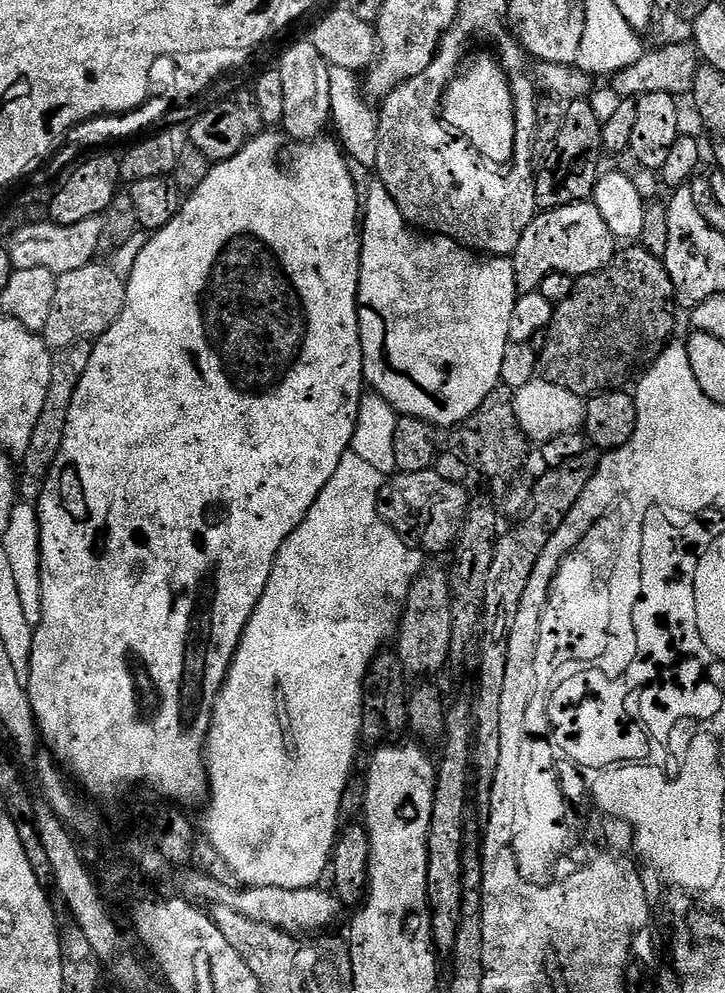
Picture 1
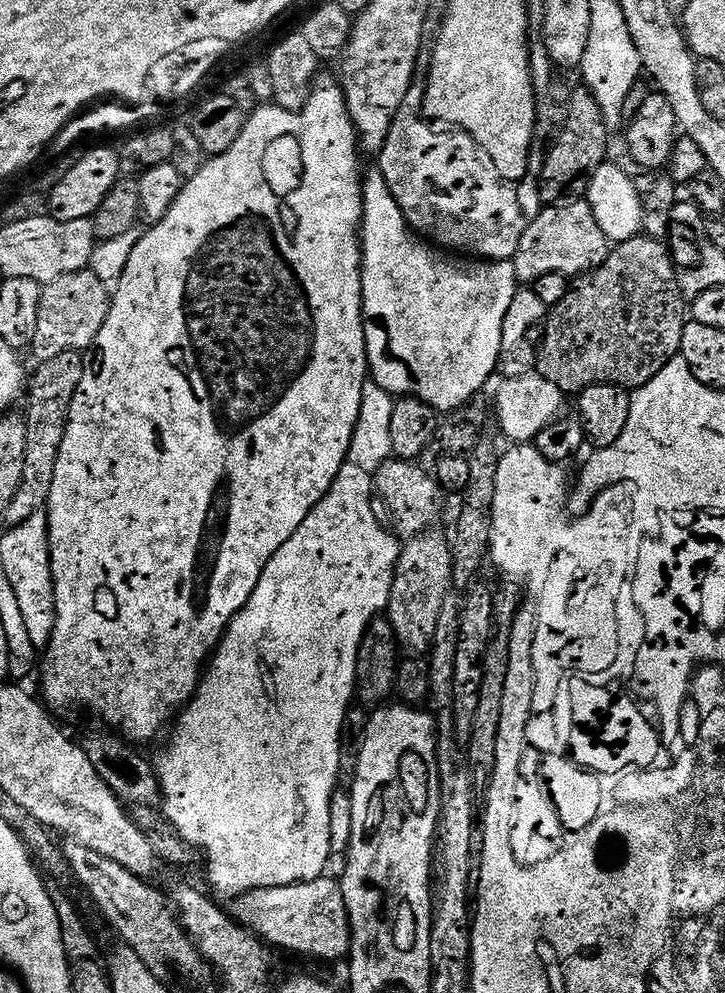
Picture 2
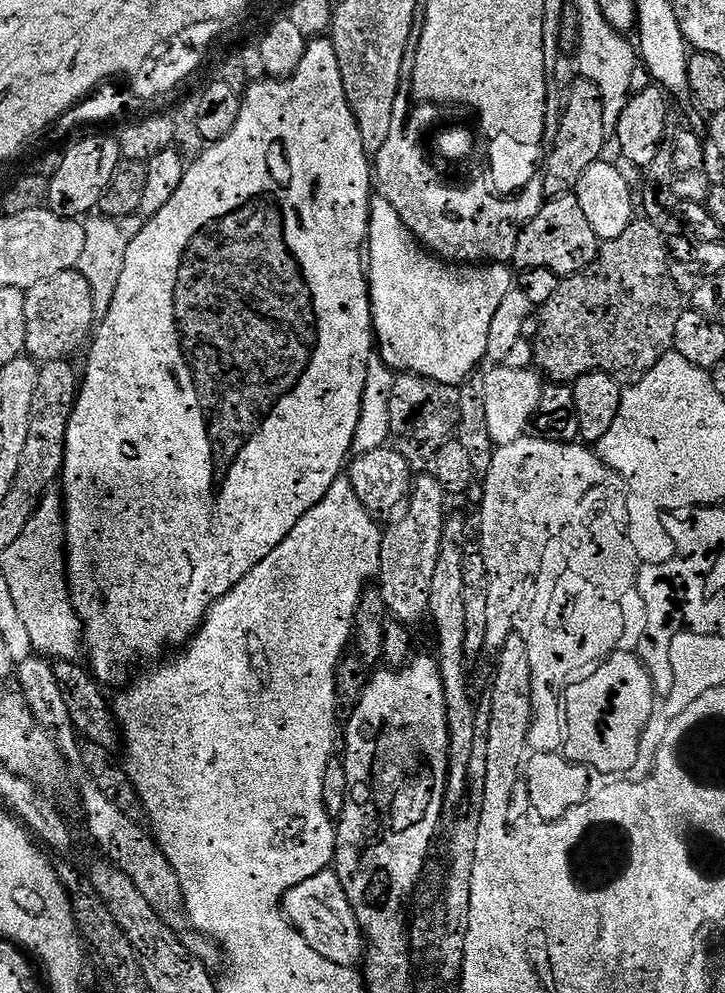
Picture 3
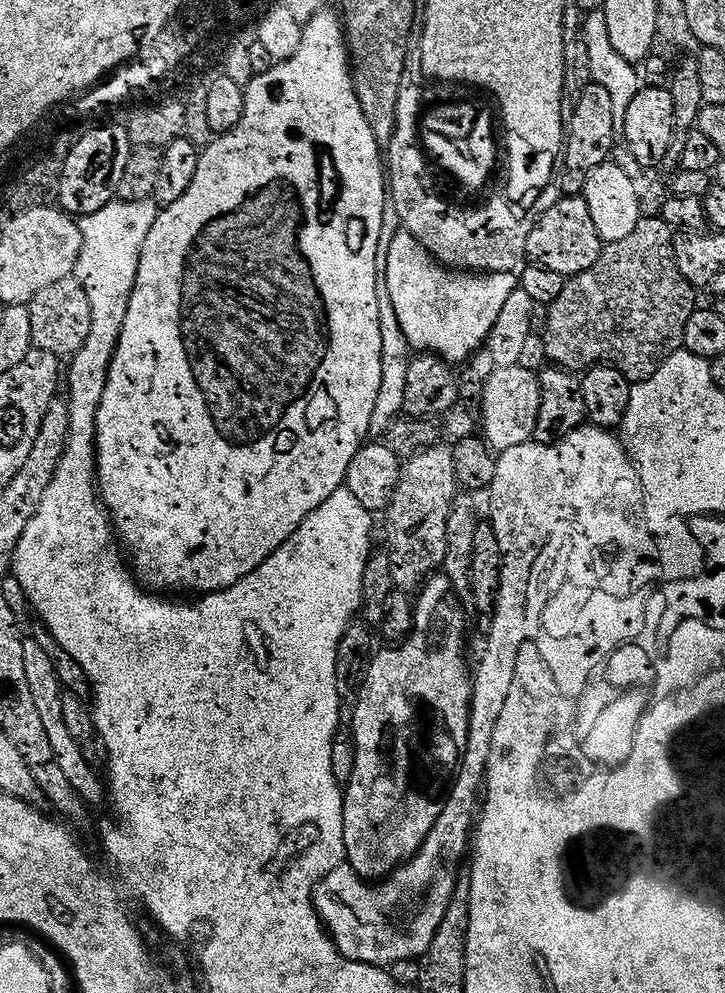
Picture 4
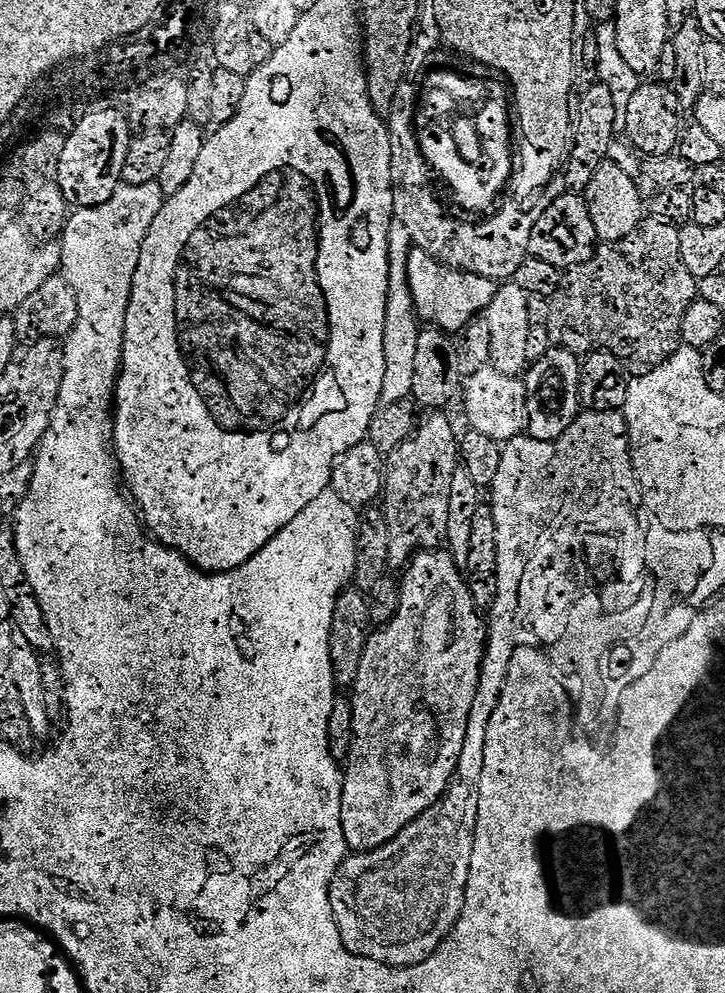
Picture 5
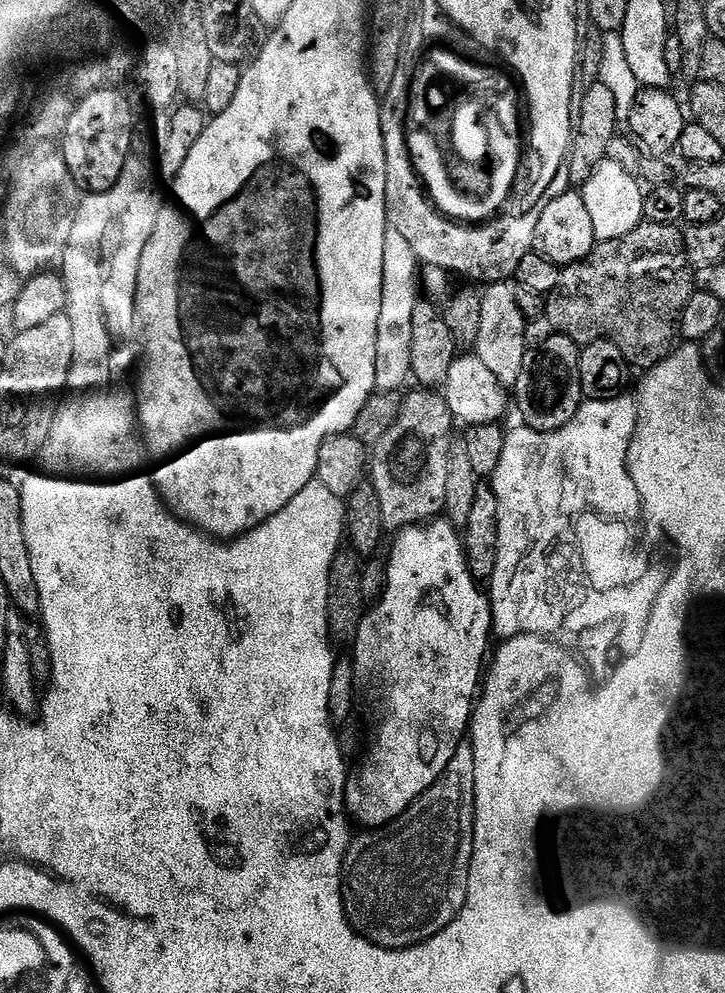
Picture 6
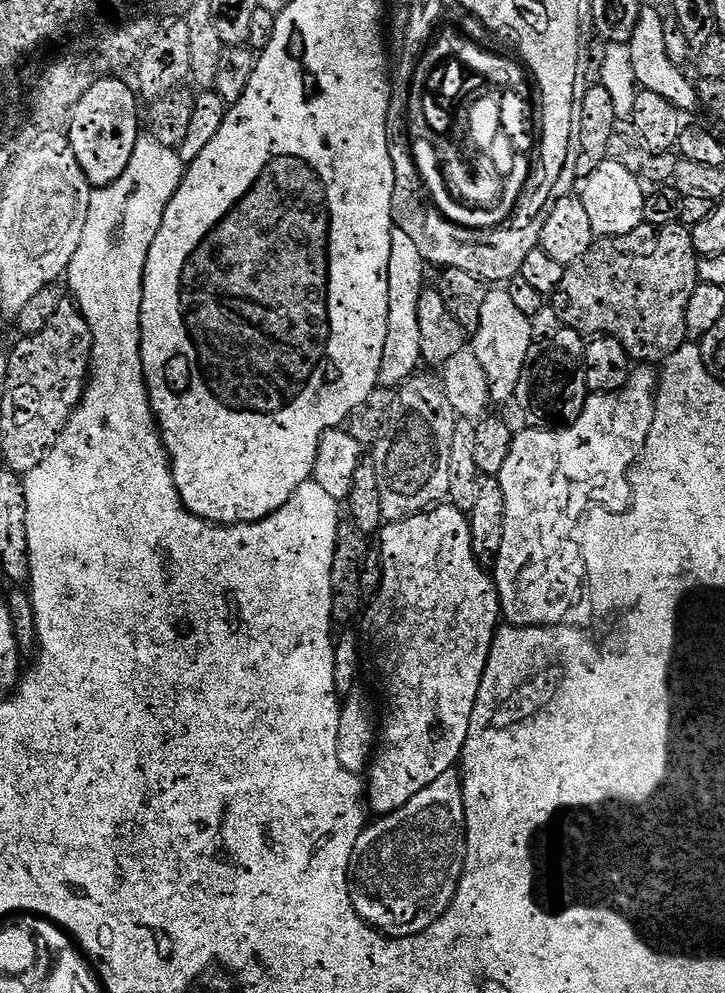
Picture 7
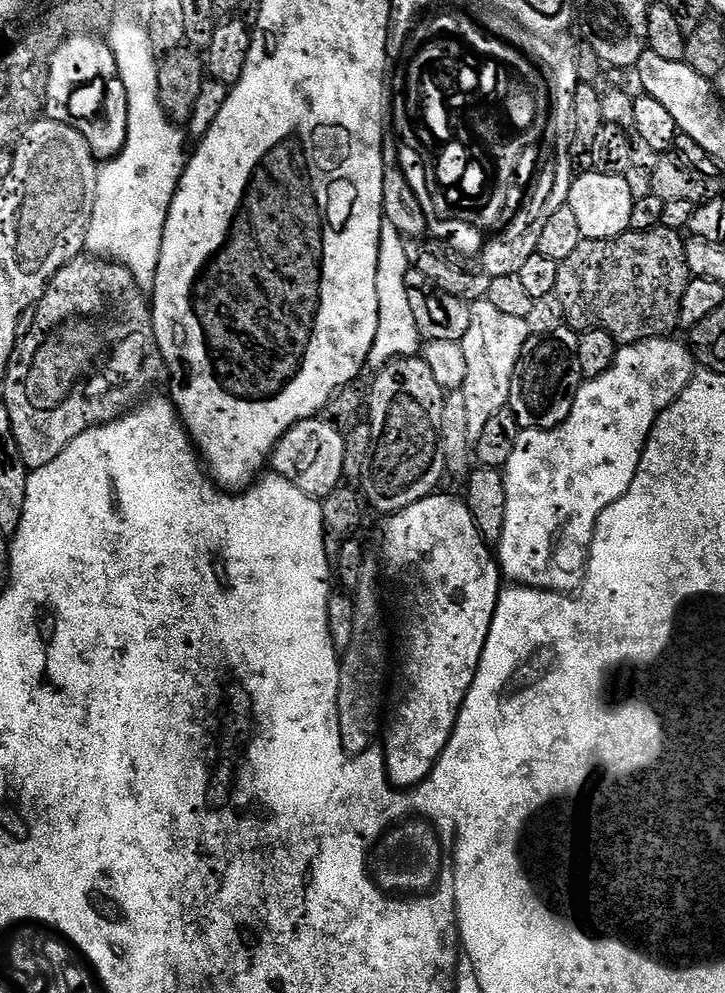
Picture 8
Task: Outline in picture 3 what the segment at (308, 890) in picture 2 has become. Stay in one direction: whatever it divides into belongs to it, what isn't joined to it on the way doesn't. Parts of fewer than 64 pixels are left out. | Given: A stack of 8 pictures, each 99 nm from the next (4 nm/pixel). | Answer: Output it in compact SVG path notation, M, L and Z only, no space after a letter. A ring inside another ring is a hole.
M335 870L319 872L291 888L282 901L283 915L315 952L338 966L356 968L366 956L366 937Z

